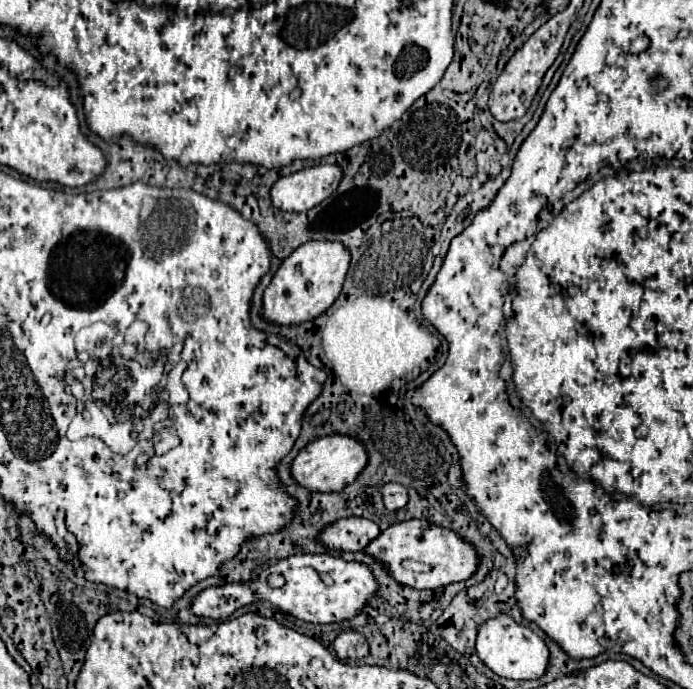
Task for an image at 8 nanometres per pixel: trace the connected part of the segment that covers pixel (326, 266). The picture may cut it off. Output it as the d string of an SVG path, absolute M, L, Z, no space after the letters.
M305 242L287 256L275 272L271 284L263 292L261 316L273 324L291 326L321 316L341 294L341 286L349 268L349 252L339 242Z

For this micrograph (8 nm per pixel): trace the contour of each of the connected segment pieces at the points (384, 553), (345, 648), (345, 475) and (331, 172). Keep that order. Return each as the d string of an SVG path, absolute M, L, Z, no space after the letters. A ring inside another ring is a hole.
M405 520L389 526L383 530L375 540L371 540L365 548L367 556L373 556L377 562L381 562L389 576L399 584L399 586L409 586L415 590L425 590L425 588L441 588L451 582L461 582L467 580L477 564L477 552L471 544L467 544L463 538L459 538L453 530L441 528L437 524L431 524L427 520ZM405 560L413 560L419 564L429 566L427 572L415 572L411 566L405 566Z
M345 630L341 632L335 642L333 642L335 654L341 660L361 660L369 654L369 644L367 638L355 630Z
M333 434L317 438L305 448L301 448L295 460L291 462L291 476L299 486L309 492L339 492L347 484L351 484L355 476L359 476L363 464L367 464L367 454L363 452L363 446L357 440L351 440L349 436Z
M319 164L279 178L271 188L271 202L283 212L307 212L335 192L341 168Z

